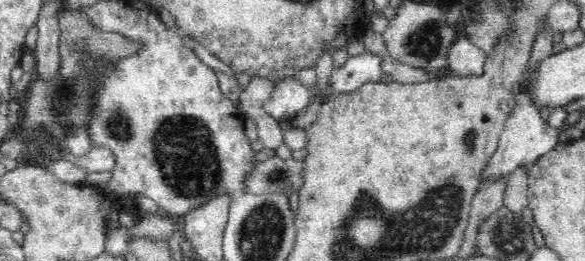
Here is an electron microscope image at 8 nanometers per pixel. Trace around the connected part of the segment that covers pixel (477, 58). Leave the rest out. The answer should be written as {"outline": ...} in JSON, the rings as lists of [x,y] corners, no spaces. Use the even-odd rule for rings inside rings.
{"outline":[[[471,37],[460,39],[450,46],[447,68],[453,77],[480,77],[485,73],[487,51],[474,43]]]}

